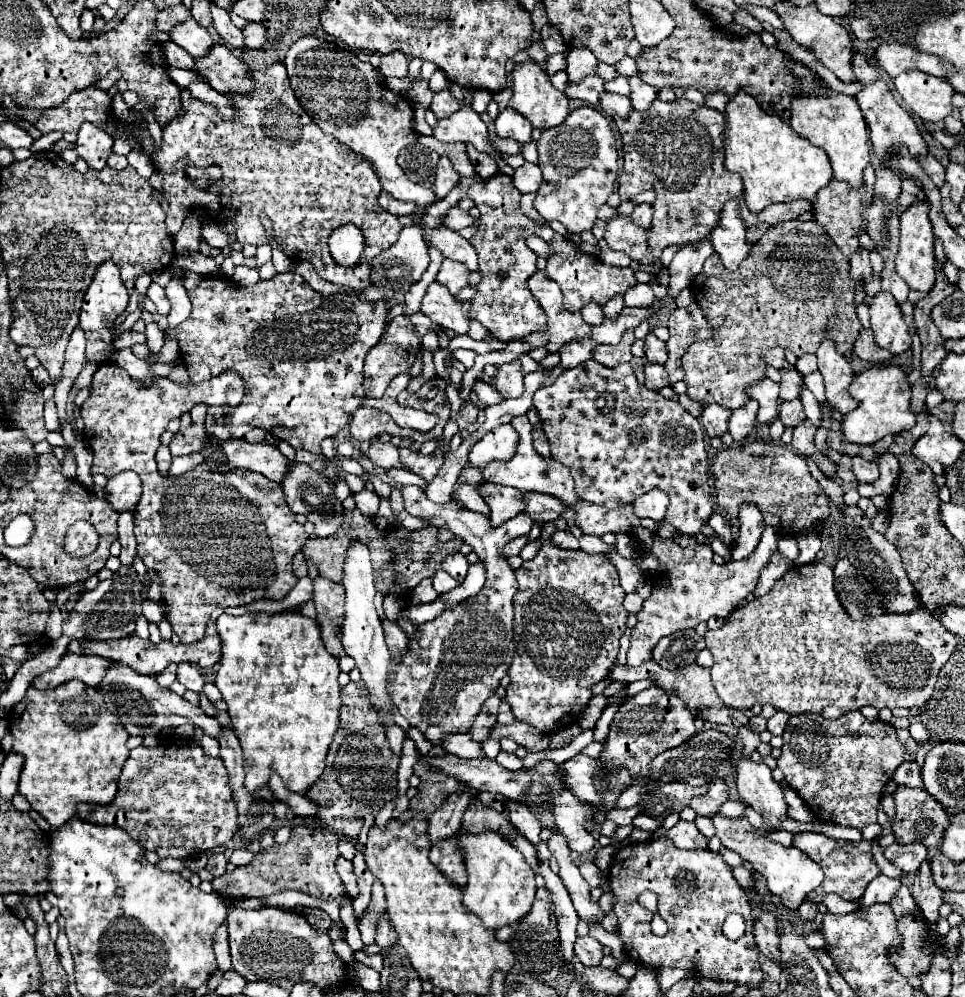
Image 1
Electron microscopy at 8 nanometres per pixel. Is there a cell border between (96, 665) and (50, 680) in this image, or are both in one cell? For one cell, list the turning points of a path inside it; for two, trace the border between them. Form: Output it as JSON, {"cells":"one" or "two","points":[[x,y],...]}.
{"cells":"one","points":[[73,660]]}

